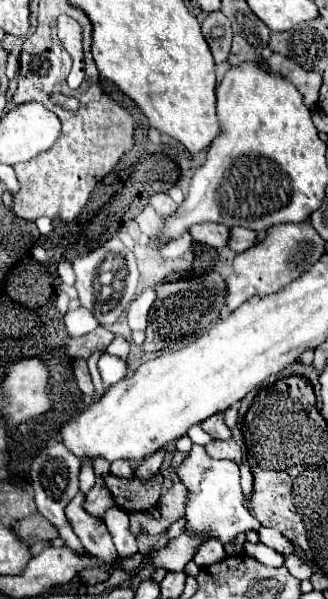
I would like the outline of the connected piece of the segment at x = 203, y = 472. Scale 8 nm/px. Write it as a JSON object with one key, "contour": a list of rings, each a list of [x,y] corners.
{"contour":[[[192,445],[190,455],[178,467],[180,481],[188,487],[186,501],[186,531],[188,533],[208,533],[210,539],[220,539],[224,545],[232,543],[242,531],[258,531],[262,525],[244,507],[244,495],[240,489],[240,469],[236,461],[230,459],[208,459],[204,457],[204,447]]]}

